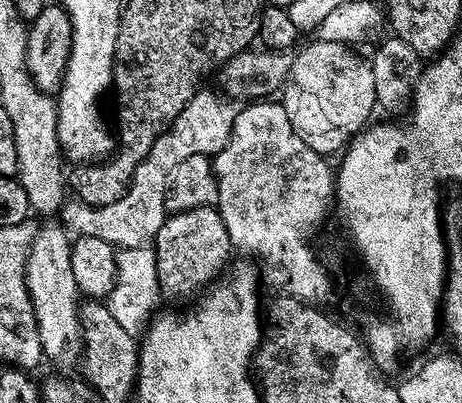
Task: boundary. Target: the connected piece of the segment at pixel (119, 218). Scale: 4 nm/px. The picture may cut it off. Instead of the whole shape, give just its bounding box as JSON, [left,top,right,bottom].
[61,122,203,248]

